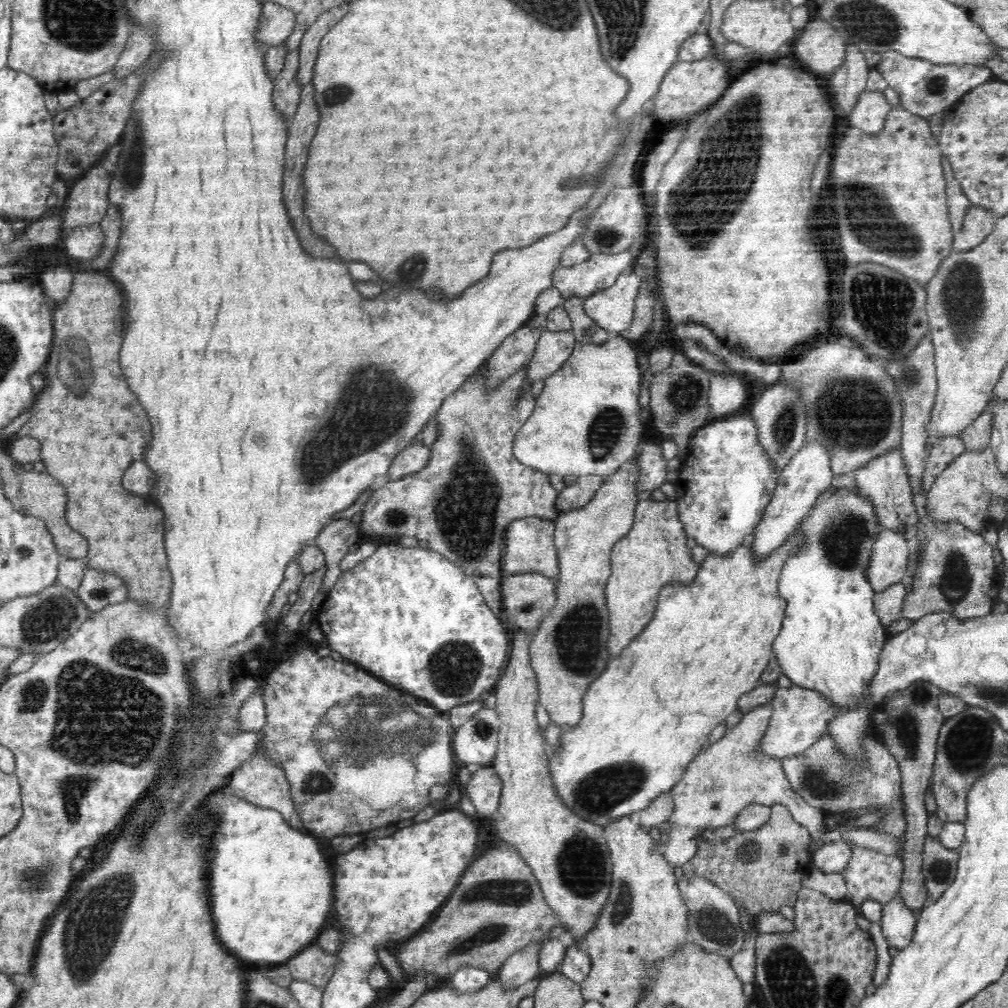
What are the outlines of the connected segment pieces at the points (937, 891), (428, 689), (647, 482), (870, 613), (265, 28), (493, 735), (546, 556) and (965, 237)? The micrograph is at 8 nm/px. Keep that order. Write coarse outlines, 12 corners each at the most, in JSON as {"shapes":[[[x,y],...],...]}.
{"shapes":[[[926,836],[922,874],[931,900],[954,882],[959,854]],[[379,545],[318,611],[325,646],[442,712],[512,650],[476,583]],[[642,445],[635,467],[636,491],[667,482],[668,459],[662,447]],[[828,487],[779,572],[773,652],[851,702],[887,628],[868,568],[877,506]],[[267,1],[259,42],[284,43],[295,30],[297,12]],[[482,707],[454,730],[454,756],[463,765],[491,766],[501,718]],[[522,518],[505,532],[505,575],[558,578],[557,524]],[[970,205],[953,251],[978,246],[994,230],[991,210]]]}

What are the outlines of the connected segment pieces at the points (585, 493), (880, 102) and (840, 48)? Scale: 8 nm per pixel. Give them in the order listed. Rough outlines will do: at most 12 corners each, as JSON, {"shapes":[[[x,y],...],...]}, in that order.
{"shapes":[[[600,475],[578,477],[560,490],[558,513],[591,502],[605,481]],[[864,89],[849,126],[876,137],[892,108],[882,91]],[[821,16],[789,52],[811,74],[842,67],[846,44]]]}

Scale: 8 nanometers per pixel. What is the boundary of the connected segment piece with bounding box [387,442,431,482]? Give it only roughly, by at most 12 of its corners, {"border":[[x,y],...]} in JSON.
{"border":[[408,446],[390,465],[390,482],[423,469],[431,449]]}

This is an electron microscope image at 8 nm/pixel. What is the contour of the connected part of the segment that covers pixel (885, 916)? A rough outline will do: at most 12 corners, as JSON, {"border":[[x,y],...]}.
{"border":[[896,894],[879,920],[889,948],[912,942],[918,915]]}

